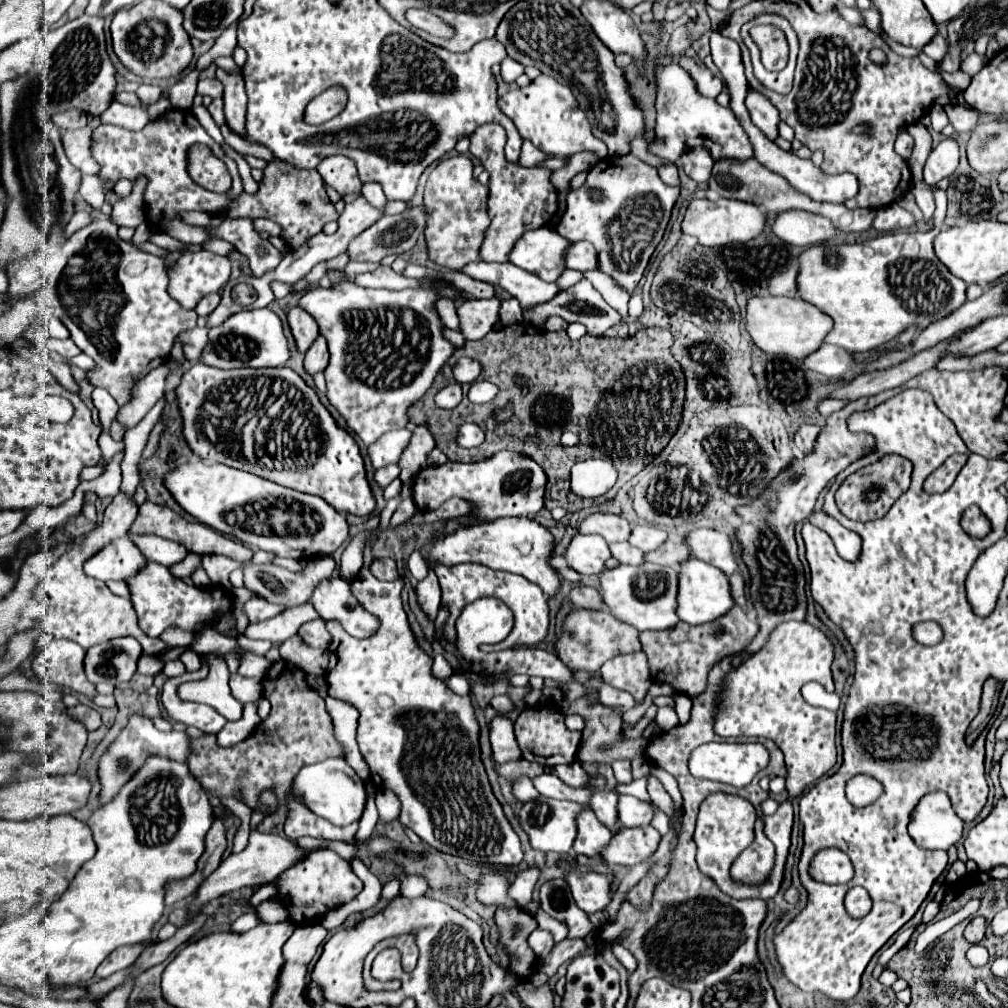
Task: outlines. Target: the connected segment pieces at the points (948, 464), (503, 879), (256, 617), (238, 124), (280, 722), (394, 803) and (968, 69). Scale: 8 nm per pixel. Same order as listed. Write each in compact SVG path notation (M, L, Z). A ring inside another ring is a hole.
M965 454L951 455L933 475L925 479L925 491L929 494L943 493L951 487L959 471L966 464L968 456Z
M485 873L479 877L475 897L485 907L517 907L517 901L509 897L509 879L505 873Z
M259 595L251 597L251 599L247 601L247 605L245 605L245 613L247 613L247 617L249 617L251 623L255 623L255 621L265 621L265 619L269 619L269 617L275 617L275 615L281 613L281 611L285 611L285 607L271 605L271 603L267 603L263 597L259 597Z
M217 69L217 79L223 83L225 93L225 119L231 131L237 135L245 135L245 113L247 113L247 93L245 93L245 81L237 73L229 73L225 69ZM227 75L237 75L237 77L227 77Z
M285 659L275 661L269 667L267 675L263 677L263 697L269 699L271 713L265 721L261 721L253 729L253 733L251 733L253 737L247 737L241 743L231 745L231 747L217 745L217 735L205 735L199 739L189 739L187 763L189 763L191 773L203 785L203 789L211 797L235 797L237 801L245 803L251 811L257 811L261 807L259 795L261 795L261 791L267 791L267 789L271 789L277 795L277 807L287 805L287 793L291 791L293 777L299 773L301 767L325 761L327 757L343 757L343 745L335 739L333 721L325 709L325 701L323 701L323 697L319 697L319 693L315 693L311 689L303 669L299 669L297 665L293 665L291 661L285 661Z
M379 789L377 791L377 797L375 797L375 803L377 803L377 809L379 809L379 819L383 823L391 823L399 817L399 811L401 811L401 803L397 799L397 795L389 789Z
M971 53L969 57L965 57L963 59L963 63L961 63L961 71L965 71L965 73L969 73L969 75L975 75L985 63L987 63L989 59L985 57L985 55L977 55L977 53Z

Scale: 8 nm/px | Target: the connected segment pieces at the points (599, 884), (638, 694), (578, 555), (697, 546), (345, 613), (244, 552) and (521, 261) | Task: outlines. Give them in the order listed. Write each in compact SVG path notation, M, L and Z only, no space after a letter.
M561 859L559 865L567 867L567 883L571 887L571 893L585 913L597 913L603 911L611 901L611 883L609 879L603 879L603 875L577 875L573 869L569 869L567 859Z
M631 653L631 655L619 655L615 659L609 659L601 667L601 677L605 683L625 689L633 693L635 701L641 701L653 683L649 675L649 665L645 653Z
M577 533L565 553L567 563L579 571L581 575L601 573L605 569L605 561L611 557L609 545L599 535L581 535Z
M697 529L689 533L685 543L687 547L691 547L693 557L719 567L725 575L733 575L737 571L733 539L727 533L713 529Z
M341 577L323 579L311 595L311 605L325 621L339 619L347 633L359 639L371 637L377 631L379 621L375 621L373 615L367 615L367 611L363 611L363 607L351 599L349 581Z
M145 501L141 507L139 507L139 515L135 519L135 523L131 525L131 531L135 533L151 533L151 535L159 535L159 537L167 537L175 543L181 543L187 547L187 551L191 553L199 553L199 555L211 555L211 553L217 553L217 555L225 555L225 557L231 557L231 559L237 559L237 561L249 561L253 551L249 547L245 547L241 541L235 541L235 539L227 539L225 535L221 535L219 531L215 531L213 527L207 527L205 523L199 523L199 521L187 521L183 519L181 515L177 515L173 509L169 509L167 505L157 505L157 503L151 503L151 501Z
M541 227L535 231L527 231L517 245L537 245L533 247L517 247L523 251L511 251L511 263L531 271L543 281L557 281L565 271L565 253L573 245L569 239L559 235L551 227Z

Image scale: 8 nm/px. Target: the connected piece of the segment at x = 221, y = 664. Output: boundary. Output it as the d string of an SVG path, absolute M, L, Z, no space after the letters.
M211 651L203 655L203 659L207 659L207 667L209 667L207 679L183 683L179 687L179 697L187 701L195 701L195 703L213 705L229 721L241 719L243 705L231 695L231 689L227 687L229 669L223 655L219 651Z

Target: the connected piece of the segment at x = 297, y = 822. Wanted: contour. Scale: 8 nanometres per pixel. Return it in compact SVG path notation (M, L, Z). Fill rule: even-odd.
M289 793L289 817L285 821L285 835L289 839L297 839L303 835L309 837L319 837L319 839L339 839L339 841L349 841L355 837L358 831L358 822L354 822L345 827L338 827L317 817L309 809L303 807L303 803L297 803L299 799Z

